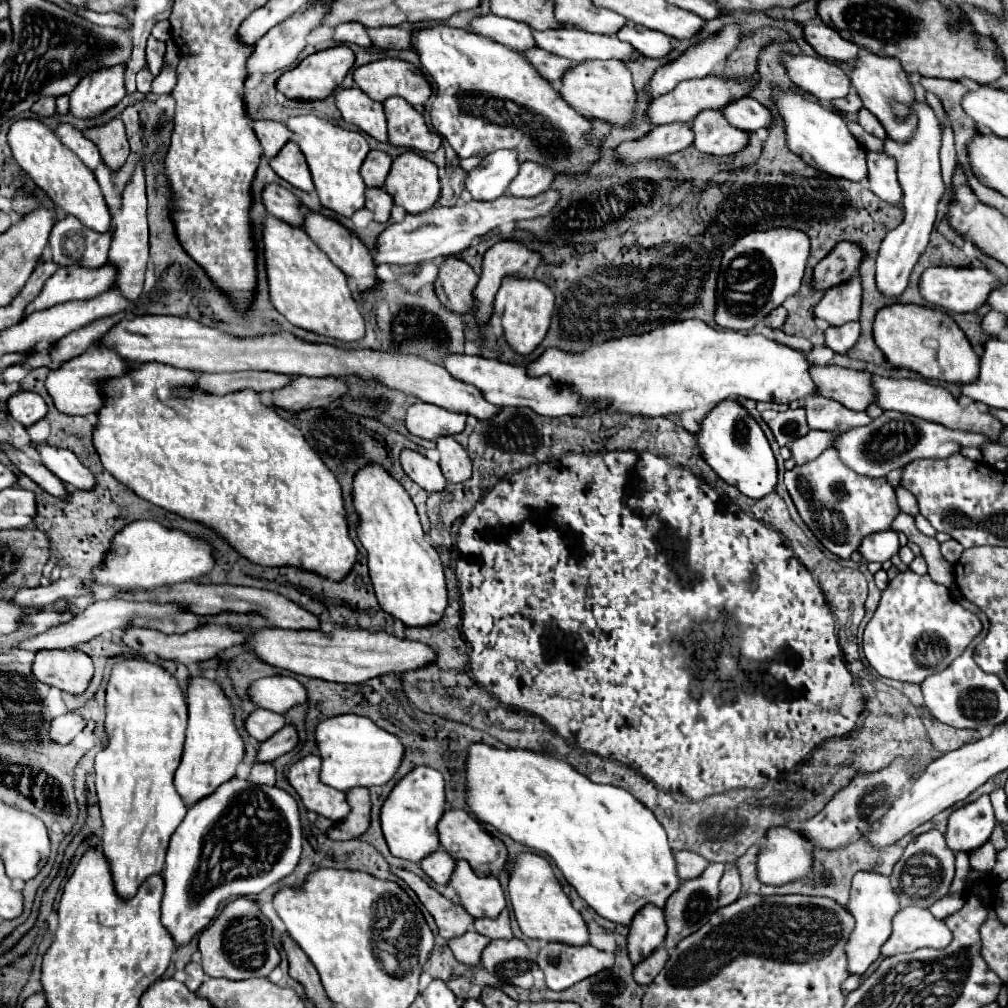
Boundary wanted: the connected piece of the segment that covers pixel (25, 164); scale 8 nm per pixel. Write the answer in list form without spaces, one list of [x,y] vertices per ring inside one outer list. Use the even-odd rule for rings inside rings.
[[[17,119],[7,133],[9,147],[21,169],[53,199],[55,207],[67,215],[75,215],[83,225],[95,231],[107,231],[111,227],[111,215],[103,201],[103,193],[91,169],[69,153],[69,149],[59,141],[59,137],[39,119]]]

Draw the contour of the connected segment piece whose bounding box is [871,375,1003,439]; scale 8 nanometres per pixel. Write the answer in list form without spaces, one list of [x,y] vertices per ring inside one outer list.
[[[871,375],[871,383],[875,389],[875,403],[881,409],[909,413],[909,415],[915,415],[915,417],[921,417],[927,421],[937,421],[951,429],[967,429],[967,431],[985,433],[987,437],[993,437],[993,439],[999,435],[999,431],[1003,427],[1001,421],[991,417],[985,409],[979,409],[977,403],[971,403],[967,409],[959,407],[959,403],[953,399],[953,395],[939,385],[931,385],[931,383],[919,381],[919,379],[891,379],[891,377],[879,377],[879,375]]]

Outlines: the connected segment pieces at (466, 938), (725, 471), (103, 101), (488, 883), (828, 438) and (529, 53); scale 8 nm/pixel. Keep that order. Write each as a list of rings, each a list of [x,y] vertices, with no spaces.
[[[475,929],[467,931],[465,935],[457,937],[457,939],[451,939],[449,941],[449,947],[453,951],[453,955],[461,961],[461,963],[467,963],[467,965],[479,965],[479,957],[483,953],[483,949],[491,943],[491,939],[483,937],[481,933],[477,933]]]
[[[727,399],[715,405],[699,421],[699,431],[695,441],[707,465],[729,485],[737,487],[743,495],[751,499],[761,499],[771,493],[777,485],[777,463],[771,451],[771,445],[761,431],[759,423],[749,415],[749,411],[737,401]]]
[[[125,65],[97,69],[71,91],[71,113],[75,117],[97,117],[125,97]]]
[[[457,861],[449,885],[453,885],[459,893],[461,905],[467,909],[467,913],[477,919],[497,917],[507,905],[499,879],[495,875],[477,877],[467,861]]]
[[[809,431],[805,437],[799,437],[791,445],[791,453],[793,453],[795,463],[803,465],[803,463],[813,461],[825,449],[833,447],[835,437],[839,437],[839,433],[825,433],[825,431]]]
[[[539,47],[527,49],[527,51],[523,53],[523,57],[539,71],[541,77],[545,77],[545,79],[551,81],[551,83],[553,83],[553,81],[559,81],[559,79],[565,75],[565,71],[573,65],[569,59],[551,55],[551,53],[547,53],[547,51],[539,49]]]

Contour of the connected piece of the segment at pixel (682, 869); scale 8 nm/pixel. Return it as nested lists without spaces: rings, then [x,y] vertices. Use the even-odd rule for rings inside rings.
[[[677,851],[675,863],[677,863],[677,873],[679,873],[681,881],[699,877],[703,873],[703,869],[709,865],[707,859],[699,857],[697,853],[691,853],[691,851]]]

